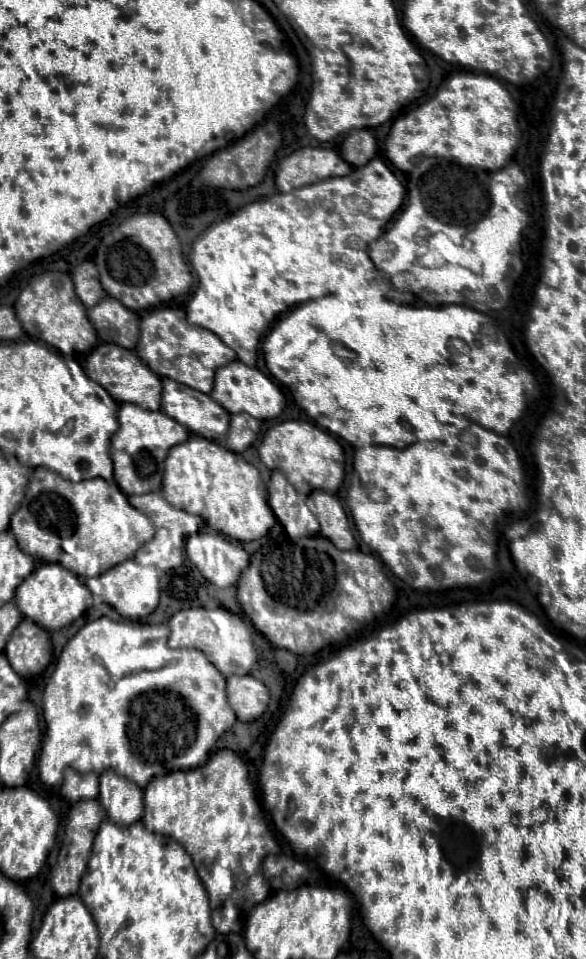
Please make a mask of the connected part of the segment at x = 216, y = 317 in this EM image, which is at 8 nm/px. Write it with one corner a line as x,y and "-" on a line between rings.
376,157
376,159
368,161
364,167
354,169
354,173
350,173
350,175
346,175
346,177
332,177
332,179
326,179
326,181
318,181
318,183
312,183
312,185
306,185
306,187
300,187
300,189
294,189
292,193
276,193
272,195
272,197
266,197
266,199
260,199
260,201
252,201
252,203
242,205
238,211
234,211
234,213
228,215
226,219
222,219
222,221
211,225
206,233
202,233
202,235
192,243
189,262
193,273
198,279
198,289
196,289
196,293
192,295
192,299
190,299
185,306
188,323
200,325
200,327
204,327
204,329
210,329
210,331
212,331
214,335
218,335
226,345
230,345
230,349
236,351
236,355
238,355
238,359
240,359
242,363
257,368
272,380
278,380
268,371
268,367
266,367
262,343
264,343
264,337
268,334
264,333
268,333
268,331
272,329
272,325
276,325
288,311
292,311
292,309
298,307
298,305
304,305
304,303
322,299
322,297
326,297
326,295
344,295
344,293
360,291
361,288
358,288
356,275
362,277
362,279
366,279
366,281
378,279
380,273
374,269
374,265
372,265
372,261
370,261
370,257
368,257
368,245
382,235
384,225
390,221
390,217
394,215
394,211
402,205
402,199
404,199
404,187
402,187
402,183
396,179
396,175
390,171
390,167
388,167
382,159

